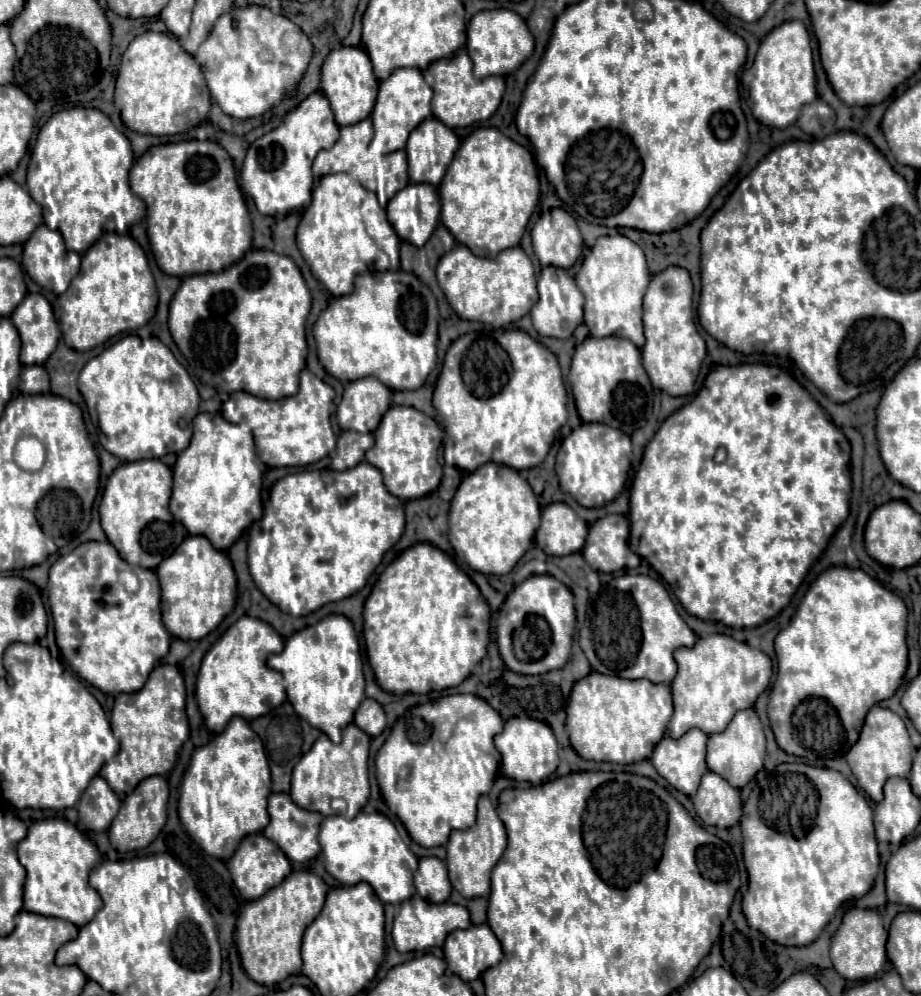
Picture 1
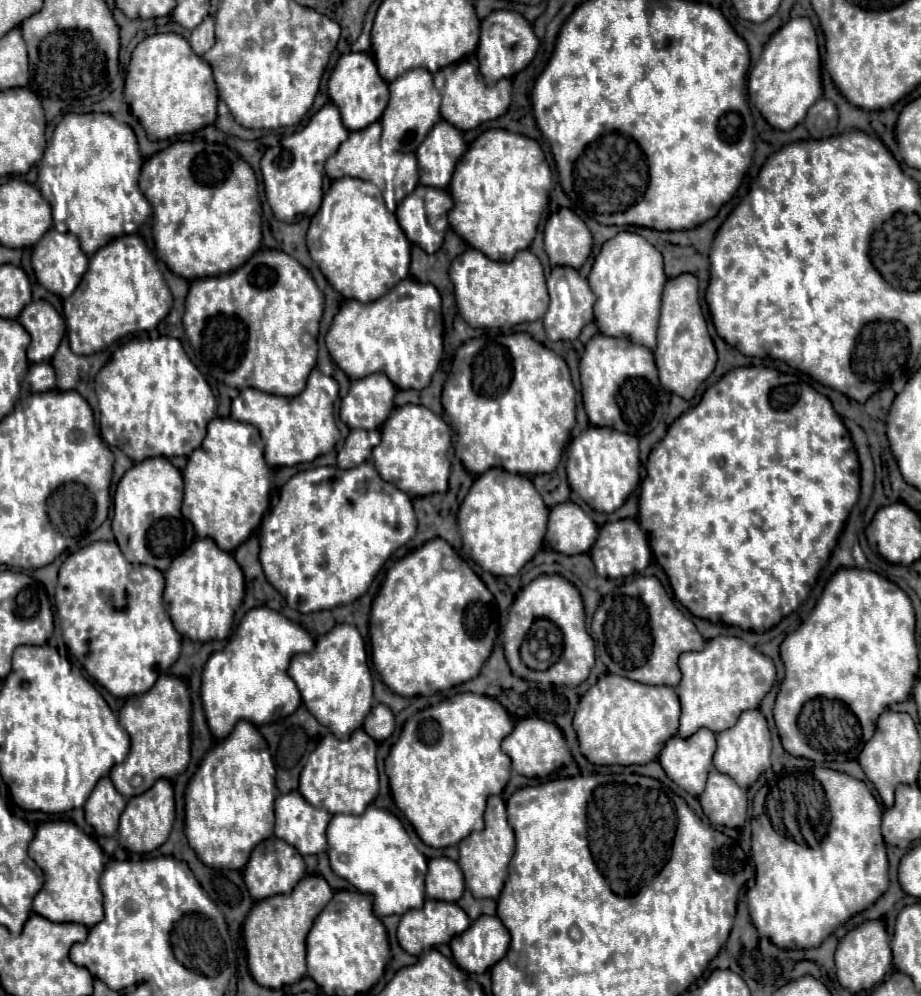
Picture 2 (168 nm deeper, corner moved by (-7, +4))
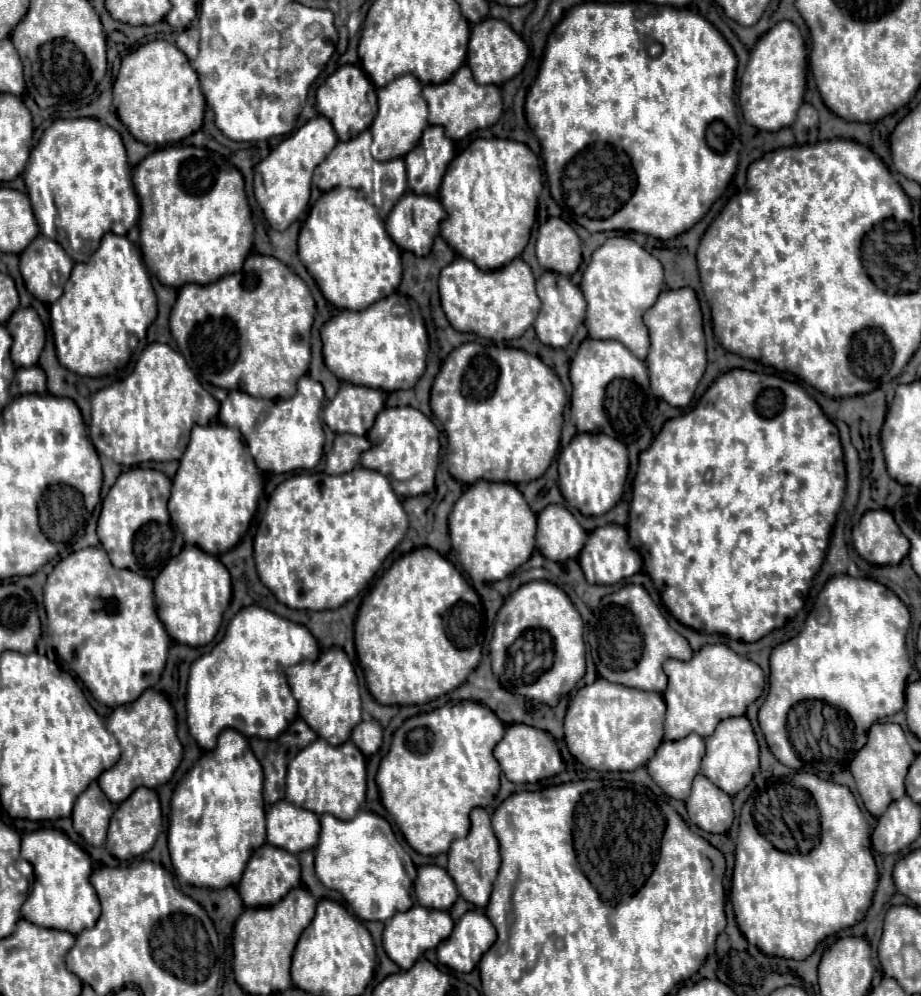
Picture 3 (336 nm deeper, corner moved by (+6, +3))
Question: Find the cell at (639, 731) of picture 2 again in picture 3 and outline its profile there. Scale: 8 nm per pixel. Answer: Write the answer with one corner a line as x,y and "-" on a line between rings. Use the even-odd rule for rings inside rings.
598,677
592,685
584,685
582,689
578,689
574,699
570,701
570,707
564,719
564,735
566,735
568,751
588,769
634,771
638,767
644,767
654,757
654,751
660,747
664,737
664,729
662,729
664,713
666,713
666,703
660,693
616,685

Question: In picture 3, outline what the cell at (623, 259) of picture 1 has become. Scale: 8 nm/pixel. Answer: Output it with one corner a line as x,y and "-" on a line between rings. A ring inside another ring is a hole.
612,237
592,253
580,289
586,297
586,329
592,339
616,339
626,345
638,359
646,359
650,337
644,323
644,313
656,303
664,291
662,263
644,251
638,243
626,237

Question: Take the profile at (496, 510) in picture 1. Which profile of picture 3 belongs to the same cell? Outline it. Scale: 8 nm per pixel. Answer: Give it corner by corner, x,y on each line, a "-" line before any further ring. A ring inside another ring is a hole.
478,481
470,485
454,503
448,523
452,551
472,581
502,581
526,563
534,551
536,515
528,507
524,495
510,483

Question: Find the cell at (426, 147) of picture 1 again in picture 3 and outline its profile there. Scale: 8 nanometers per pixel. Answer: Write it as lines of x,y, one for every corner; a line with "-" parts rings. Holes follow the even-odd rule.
426,127
420,143
404,157
408,185
418,195
438,195
442,175
454,159
454,143
442,127

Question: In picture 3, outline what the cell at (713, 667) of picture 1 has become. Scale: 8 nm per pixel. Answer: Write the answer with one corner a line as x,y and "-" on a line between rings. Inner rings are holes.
706,645
694,653
690,661
668,659
664,663
664,673
668,677
668,689
664,691
668,707
664,733
670,741
690,733
710,737
722,719
744,715
746,707
754,703
764,689
762,669
748,657
734,653
728,645

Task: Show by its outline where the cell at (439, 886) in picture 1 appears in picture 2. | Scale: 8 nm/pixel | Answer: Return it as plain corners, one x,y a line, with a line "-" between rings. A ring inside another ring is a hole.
445,856
429,860
429,872
425,878
427,898
435,898
443,902
457,902
463,890
465,890
463,872
459,870
457,862

